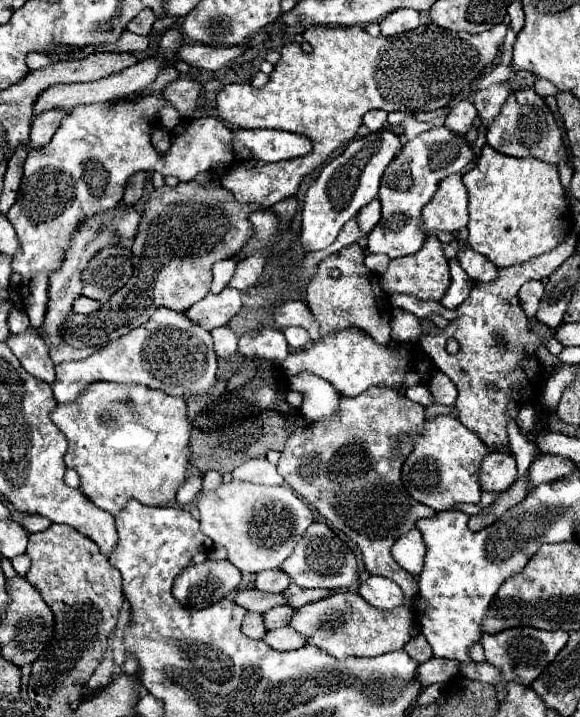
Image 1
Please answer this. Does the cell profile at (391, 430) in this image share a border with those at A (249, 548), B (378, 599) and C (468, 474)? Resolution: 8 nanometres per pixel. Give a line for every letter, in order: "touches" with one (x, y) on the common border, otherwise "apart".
A: touches (296, 494)
B: touches (393, 582)
C: touches (401, 477)

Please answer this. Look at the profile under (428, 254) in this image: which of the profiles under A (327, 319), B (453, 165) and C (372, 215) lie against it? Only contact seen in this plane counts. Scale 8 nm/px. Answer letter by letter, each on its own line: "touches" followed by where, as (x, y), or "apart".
A: touches (382, 288)
B: touches (411, 253)
C: apart

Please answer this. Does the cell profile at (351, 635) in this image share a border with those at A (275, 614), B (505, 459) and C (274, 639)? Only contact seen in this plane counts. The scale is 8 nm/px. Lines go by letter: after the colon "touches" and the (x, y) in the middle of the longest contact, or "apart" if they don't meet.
A: touches (291, 617)
B: apart
C: touches (298, 632)

